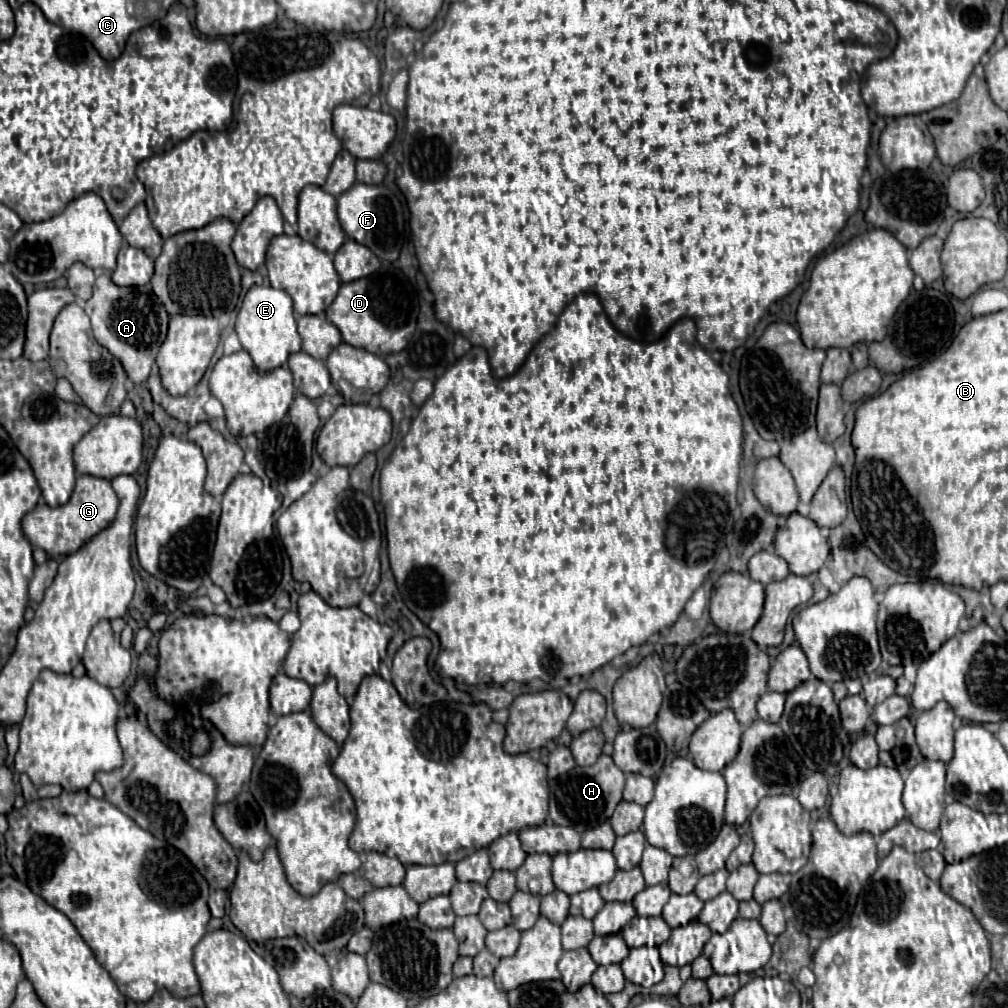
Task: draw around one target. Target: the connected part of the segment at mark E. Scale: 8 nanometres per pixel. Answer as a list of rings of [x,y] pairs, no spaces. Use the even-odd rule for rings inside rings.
[[[252,286],[246,292],[242,308],[236,318],[236,334],[260,372],[284,366],[288,356],[298,352],[302,346],[302,338],[296,332],[292,298],[288,298],[284,290],[276,290],[272,286]]]

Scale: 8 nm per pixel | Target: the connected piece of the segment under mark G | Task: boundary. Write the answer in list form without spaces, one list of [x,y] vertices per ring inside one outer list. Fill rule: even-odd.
[[[78,476],[76,488],[70,500],[58,508],[50,508],[40,500],[36,508],[22,518],[22,532],[32,546],[42,548],[48,556],[54,556],[54,558],[66,556],[76,552],[94,534],[110,526],[112,520],[116,518],[116,512],[118,512],[118,498],[112,486],[108,484],[108,480],[96,478],[96,476]]]

